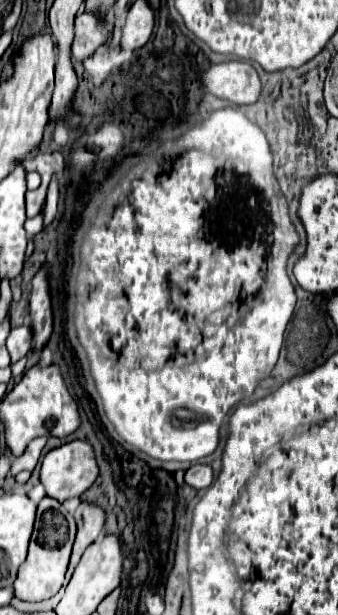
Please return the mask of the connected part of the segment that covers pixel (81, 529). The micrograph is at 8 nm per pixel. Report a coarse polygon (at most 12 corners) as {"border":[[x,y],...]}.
{"border":[[92,503],[74,511],[76,539],[69,582],[86,547],[104,531],[104,511]]}

